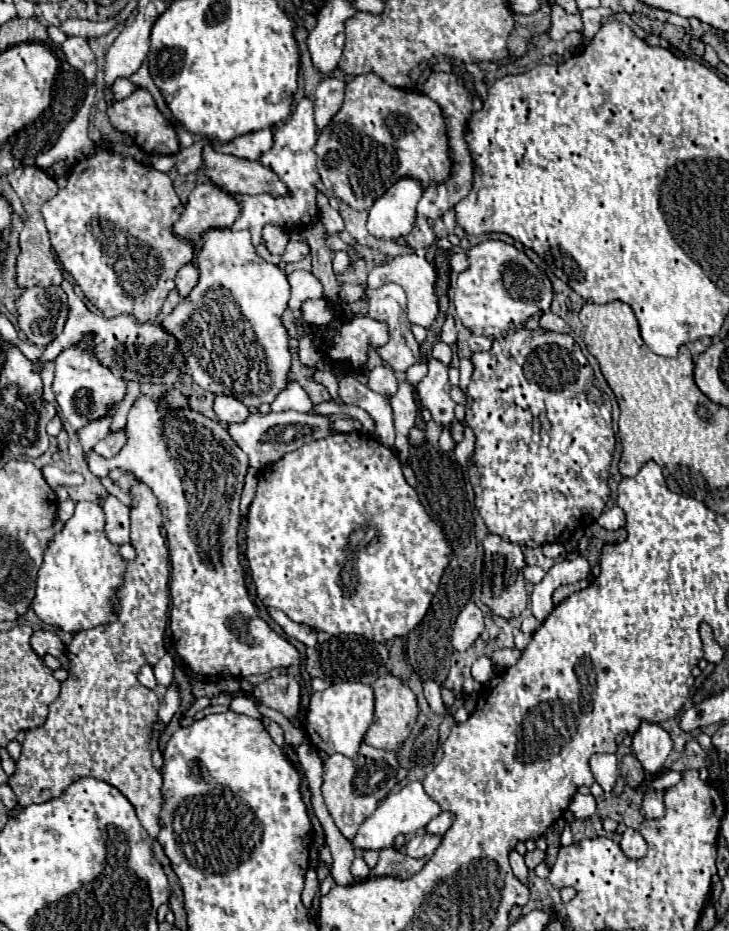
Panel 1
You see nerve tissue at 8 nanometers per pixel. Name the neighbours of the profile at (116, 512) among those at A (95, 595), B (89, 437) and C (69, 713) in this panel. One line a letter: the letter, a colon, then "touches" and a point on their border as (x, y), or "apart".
A: touches (104, 528)
B: apart
C: touches (130, 525)

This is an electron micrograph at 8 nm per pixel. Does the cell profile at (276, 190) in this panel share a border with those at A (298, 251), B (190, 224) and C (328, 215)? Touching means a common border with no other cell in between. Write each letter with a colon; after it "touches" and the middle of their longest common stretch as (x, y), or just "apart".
A: apart
B: touches (222, 188)
C: apart

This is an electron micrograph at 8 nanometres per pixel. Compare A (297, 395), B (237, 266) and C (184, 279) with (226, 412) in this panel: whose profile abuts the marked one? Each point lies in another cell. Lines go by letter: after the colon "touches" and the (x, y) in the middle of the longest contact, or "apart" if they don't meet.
A: apart
B: touches (235, 399)
C: apart

